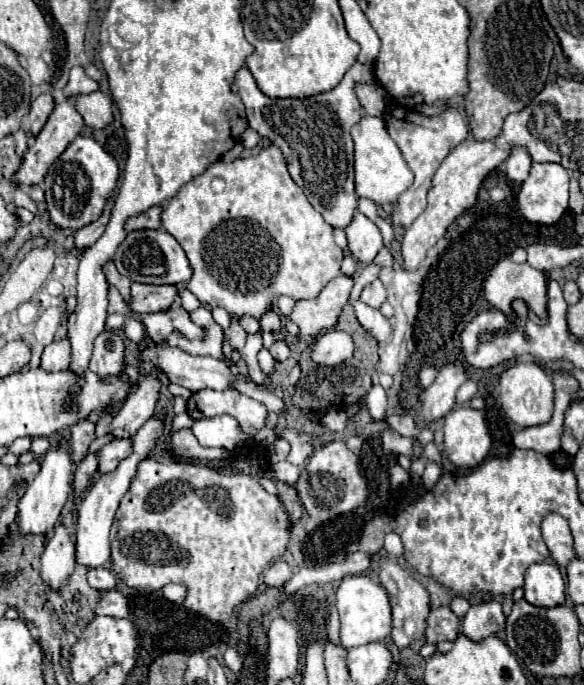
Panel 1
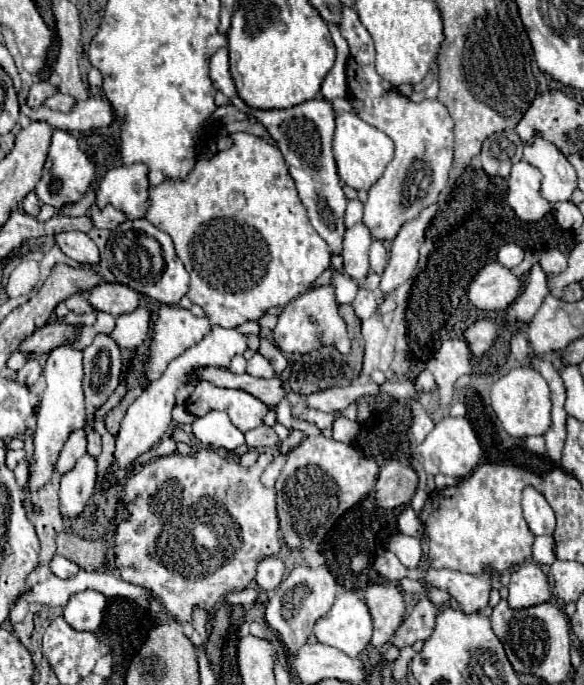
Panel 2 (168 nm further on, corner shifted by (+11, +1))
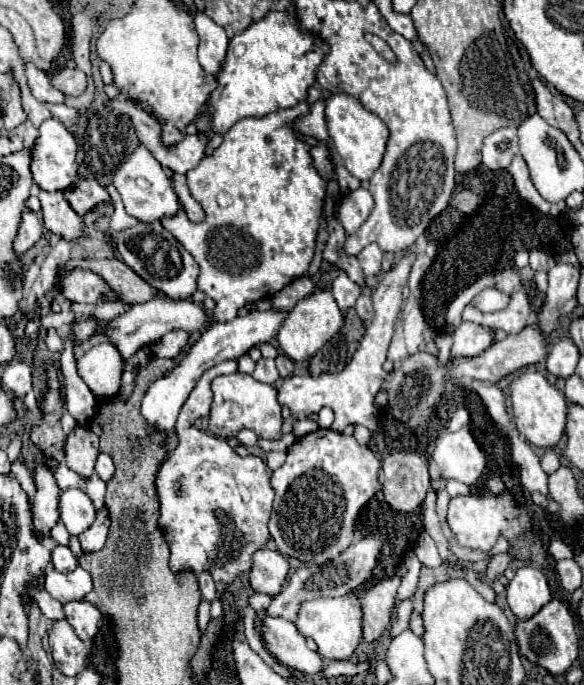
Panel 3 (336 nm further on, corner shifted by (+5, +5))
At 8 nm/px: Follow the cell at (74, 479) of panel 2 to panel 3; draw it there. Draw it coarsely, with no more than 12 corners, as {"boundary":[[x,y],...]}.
{"boundary":[[79,489],[61,493],[61,521],[79,537],[95,521],[91,499]]}

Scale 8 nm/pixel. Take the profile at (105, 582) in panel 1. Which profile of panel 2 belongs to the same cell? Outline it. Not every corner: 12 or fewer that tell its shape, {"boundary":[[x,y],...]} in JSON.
{"boundary":[[53,557],[51,571],[59,579],[73,579],[79,565],[67,557]]}

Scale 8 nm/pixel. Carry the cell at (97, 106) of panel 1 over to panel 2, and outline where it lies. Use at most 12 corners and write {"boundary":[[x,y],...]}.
{"boundary":[[57,91],[49,101],[49,109],[69,113],[75,103],[71,95]]}

